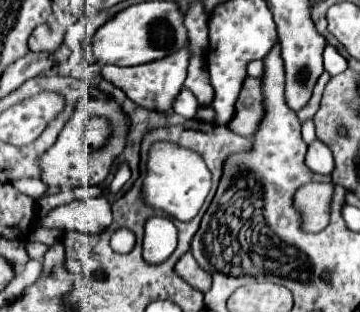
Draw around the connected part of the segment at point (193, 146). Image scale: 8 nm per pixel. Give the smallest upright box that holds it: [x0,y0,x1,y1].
[141,118,253,198]

